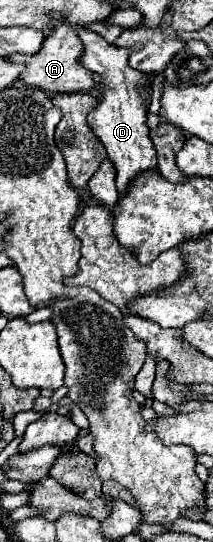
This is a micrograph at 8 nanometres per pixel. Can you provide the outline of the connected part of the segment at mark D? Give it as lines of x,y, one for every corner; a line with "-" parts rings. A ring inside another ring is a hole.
82,27
78,29
78,37
84,45
84,51
80,55
80,65
84,65
86,69
90,69
94,73
94,81
96,87
102,91
100,99
98,99
98,107
94,107
88,113
88,125
92,127
94,135
102,141
102,145
106,147
108,159
114,163
116,167
116,187
120,191
120,195
124,195
124,191
128,191
130,181
148,169
156,169
156,151
152,147
150,135
148,135
148,125
146,125
146,117
148,117
148,95
140,93
140,87
148,89
148,77
144,73
134,71
128,65
128,57
130,57
130,49
120,49
110,45
102,35
88,31

